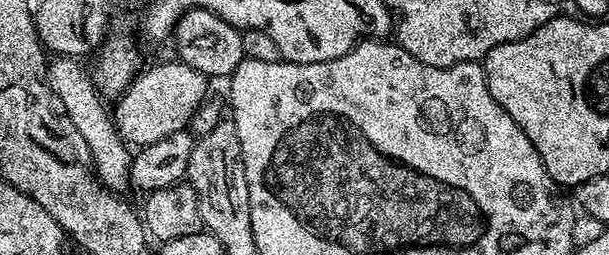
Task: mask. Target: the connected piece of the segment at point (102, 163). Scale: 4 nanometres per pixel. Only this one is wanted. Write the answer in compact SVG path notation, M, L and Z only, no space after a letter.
M54 56L47 65L47 80L51 91L55 91L55 95L59 95L67 115L71 115L71 123L75 123L75 127L79 127L79 135L83 135L93 156L93 167L98 181L109 191L121 191L119 189L124 185L130 184L129 168L133 166L134 154L131 152L130 146L121 140L114 122L111 120L110 112L107 109L105 111L105 105L101 102L102 94L81 64L80 60L71 57Z

